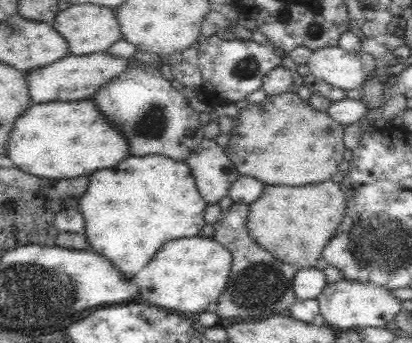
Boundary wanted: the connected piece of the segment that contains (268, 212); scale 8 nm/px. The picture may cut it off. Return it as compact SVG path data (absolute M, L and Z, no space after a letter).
M331 179L307 186L266 185L263 194L248 204L247 228L251 238L281 262L295 265L299 269L314 267L325 245L334 235L331 232L340 225L346 213L346 201L339 184Z

